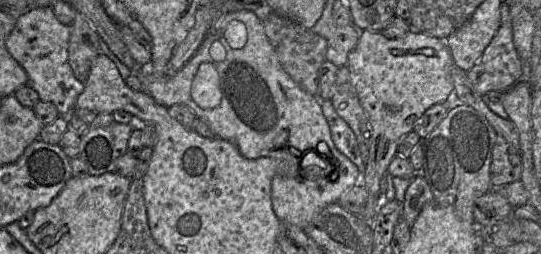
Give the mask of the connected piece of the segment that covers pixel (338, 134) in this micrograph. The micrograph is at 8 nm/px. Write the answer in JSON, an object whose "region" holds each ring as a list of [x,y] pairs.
{"region":[[[320,100],[323,114],[329,124],[329,128],[331,131],[332,140],[336,146],[336,148],[348,157],[358,168],[360,172],[360,180],[361,176],[364,175],[366,166],[362,159],[361,152],[359,149],[359,145],[356,139],[356,136],[350,126],[337,114],[330,100]]]}

